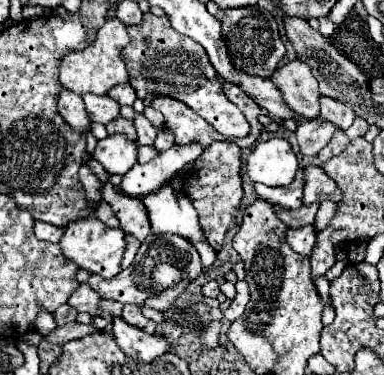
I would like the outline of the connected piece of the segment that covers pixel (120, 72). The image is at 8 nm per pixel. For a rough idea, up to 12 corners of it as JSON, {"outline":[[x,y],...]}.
{"outline":[[107,19],[59,67],[61,85],[105,95],[129,79],[127,25]]}

